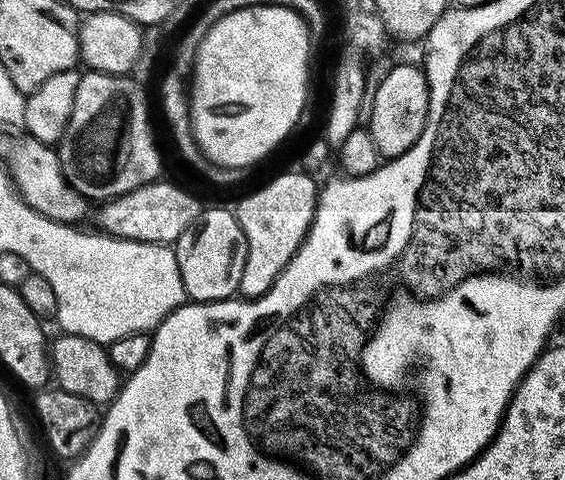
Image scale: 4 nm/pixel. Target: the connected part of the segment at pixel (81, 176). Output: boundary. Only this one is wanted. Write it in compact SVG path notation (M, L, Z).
M101 70L81 73L78 92L74 92L74 108L70 120L58 143L62 172L66 180L89 200L111 200L130 192L147 182L155 182L160 174L160 150L152 135L152 122L148 119L148 98L144 90L128 74L107 74Z

